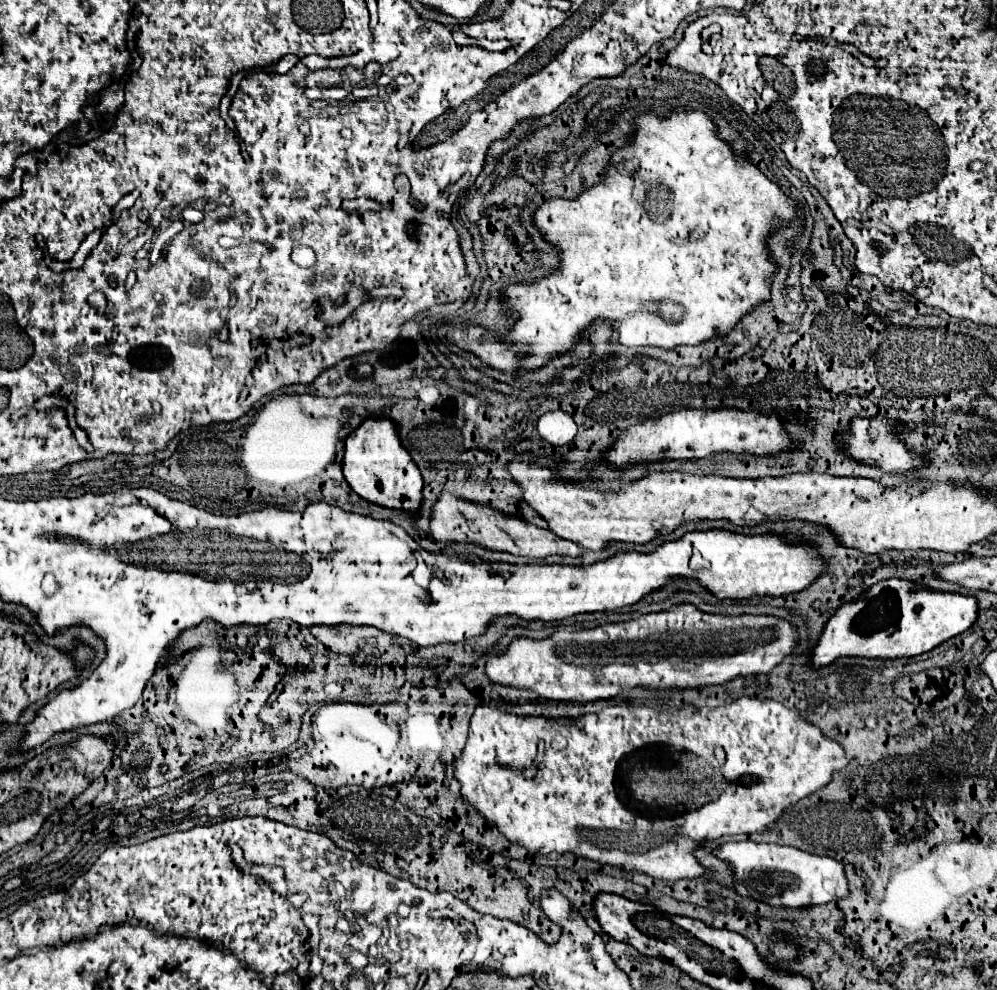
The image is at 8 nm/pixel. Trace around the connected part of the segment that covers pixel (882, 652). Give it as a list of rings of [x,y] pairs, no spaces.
[[[890,578],[874,584],[856,600],[840,606],[836,614],[828,618],[818,644],[812,650],[810,666],[814,670],[820,670],[822,666],[834,664],[842,656],[860,656],[874,660],[918,656],[968,630],[978,616],[976,612],[978,606],[972,596],[940,594],[926,590],[910,580]]]

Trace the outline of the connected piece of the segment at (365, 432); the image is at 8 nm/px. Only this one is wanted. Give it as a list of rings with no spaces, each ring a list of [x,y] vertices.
[[[388,418],[364,420],[364,424],[360,424],[360,428],[356,428],[346,438],[346,454],[342,468],[346,482],[360,498],[384,508],[410,512],[414,516],[420,512],[424,480],[420,476],[416,462],[400,444],[398,430],[392,420]]]

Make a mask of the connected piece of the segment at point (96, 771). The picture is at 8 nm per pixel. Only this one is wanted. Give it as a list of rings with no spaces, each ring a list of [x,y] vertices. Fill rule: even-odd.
[[[80,736],[80,740],[74,744],[72,750],[88,750],[88,754],[82,752],[88,762],[88,784],[98,778],[102,770],[110,764],[112,748],[112,740],[104,740],[98,736]]]

